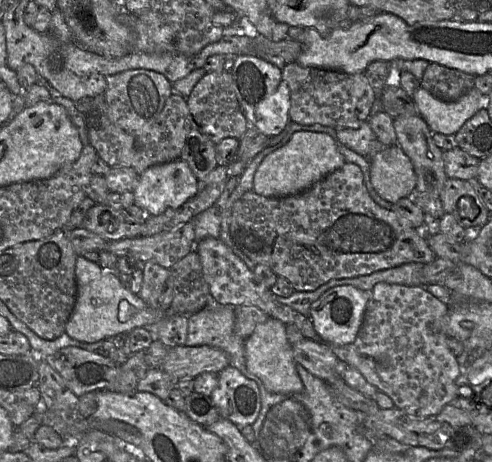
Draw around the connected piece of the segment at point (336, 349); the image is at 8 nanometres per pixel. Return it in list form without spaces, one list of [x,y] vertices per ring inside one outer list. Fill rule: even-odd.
[[[380,282],[377,283],[372,289],[372,291],[369,293],[369,302],[366,309],[364,321],[356,340],[352,344],[348,345],[329,346],[339,360],[349,364],[351,367],[358,370],[367,379],[369,383],[376,387],[378,391],[382,391],[383,393],[388,395],[394,402],[396,408],[402,410],[403,412],[412,417],[436,417],[447,404],[456,402],[456,399],[459,396],[457,386],[457,378],[460,373],[459,363],[457,362],[455,355],[450,350],[447,344],[448,336],[443,330],[443,318],[446,316],[448,310],[449,305],[447,303],[444,303],[443,301],[432,295],[423,286],[408,286]]]

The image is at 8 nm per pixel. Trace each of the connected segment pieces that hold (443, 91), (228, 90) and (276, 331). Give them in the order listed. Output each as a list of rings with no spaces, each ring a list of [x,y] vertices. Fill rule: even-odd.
[[[429,63],[420,86],[441,101],[453,102],[474,87],[474,77],[456,69]]]
[[[228,71],[206,74],[186,98],[193,121],[199,131],[216,145],[225,138],[240,139],[250,127],[237,99],[235,85]]]
[[[274,318],[257,325],[254,332],[245,340],[247,369],[256,375],[266,389],[272,393],[301,392],[303,382],[296,370],[292,344],[287,338],[286,325]]]

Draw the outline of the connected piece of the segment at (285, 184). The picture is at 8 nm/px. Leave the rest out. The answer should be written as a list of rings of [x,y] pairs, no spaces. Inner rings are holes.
[[[298,131],[292,135],[286,144],[277,148],[262,160],[254,175],[252,191],[265,197],[295,195],[310,189],[322,178],[339,169],[345,163],[343,155],[339,152],[338,142],[329,134],[325,132]]]

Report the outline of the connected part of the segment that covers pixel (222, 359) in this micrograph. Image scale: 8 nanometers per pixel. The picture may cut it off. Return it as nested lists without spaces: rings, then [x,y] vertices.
[[[179,345],[169,348],[169,351],[164,358],[164,360],[159,365],[159,368],[169,374],[174,380],[174,386],[176,385],[176,381],[183,378],[192,378],[194,379],[196,376],[205,373],[219,373],[225,367],[229,365],[228,355],[221,349],[214,348],[208,345],[200,345],[200,346],[188,346],[188,345]]]

